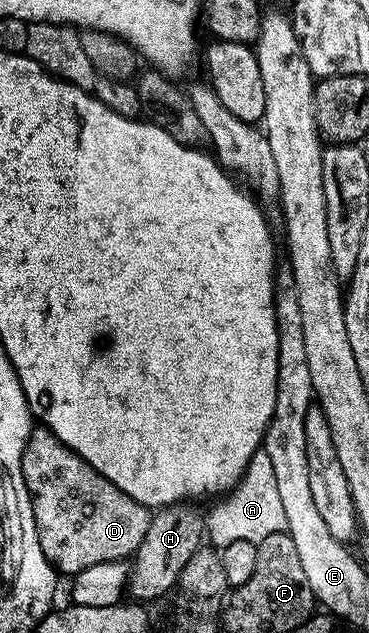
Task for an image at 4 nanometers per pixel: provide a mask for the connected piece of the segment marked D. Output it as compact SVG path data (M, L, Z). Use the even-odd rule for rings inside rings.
M41 424L31 429L30 439L22 457L22 471L30 493L32 516L40 548L59 575L73 576L96 564L120 562L129 559L138 551L145 534L148 533L151 507L132 500L128 492L120 492L114 479L100 476L96 468L92 468L80 454L72 452L52 431Z

